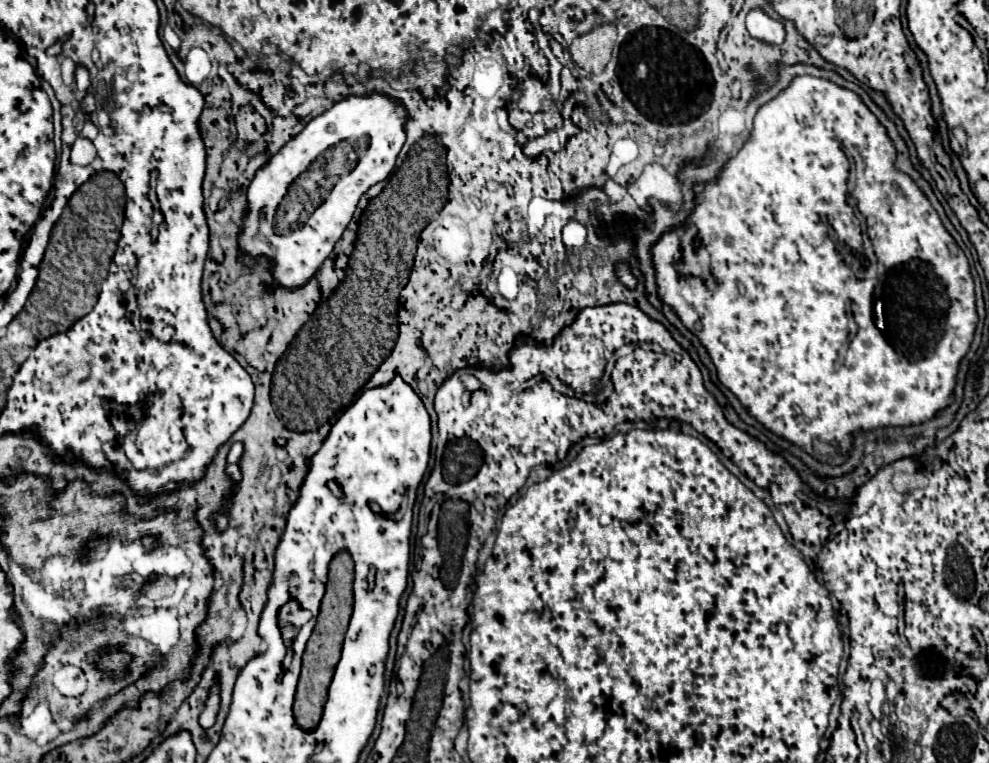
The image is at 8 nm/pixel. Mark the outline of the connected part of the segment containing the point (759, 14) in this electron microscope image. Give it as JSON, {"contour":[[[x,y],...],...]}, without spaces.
{"contour":[[[752,10],[746,16],[746,28],[752,38],[770,46],[778,46],[784,42],[784,24],[780,20],[770,18],[762,10]]]}

